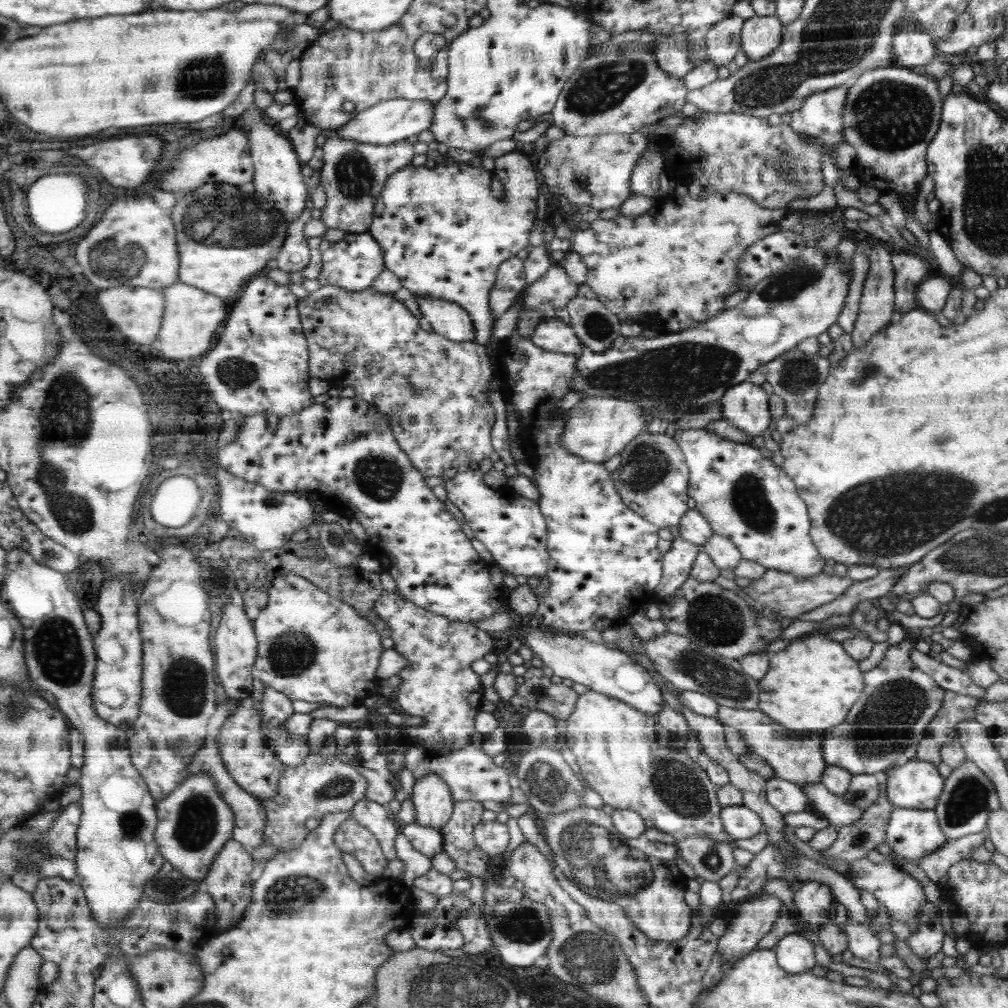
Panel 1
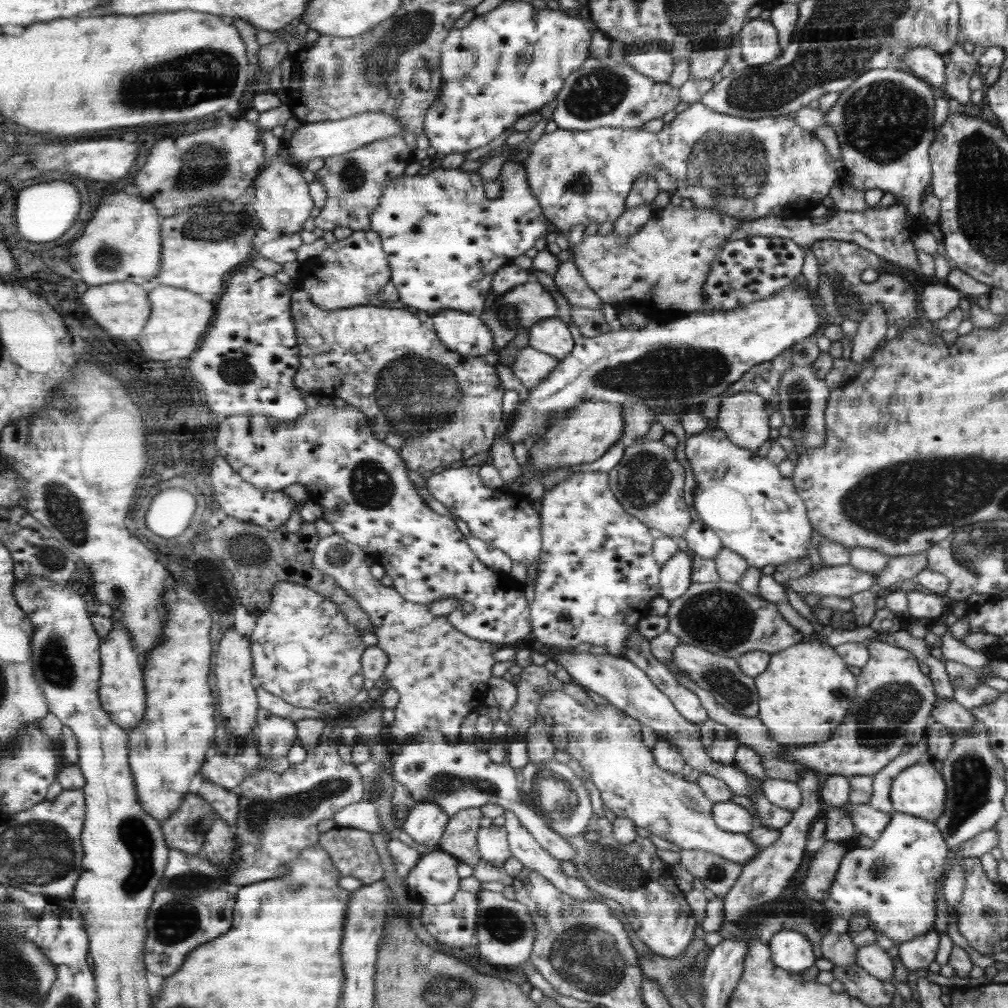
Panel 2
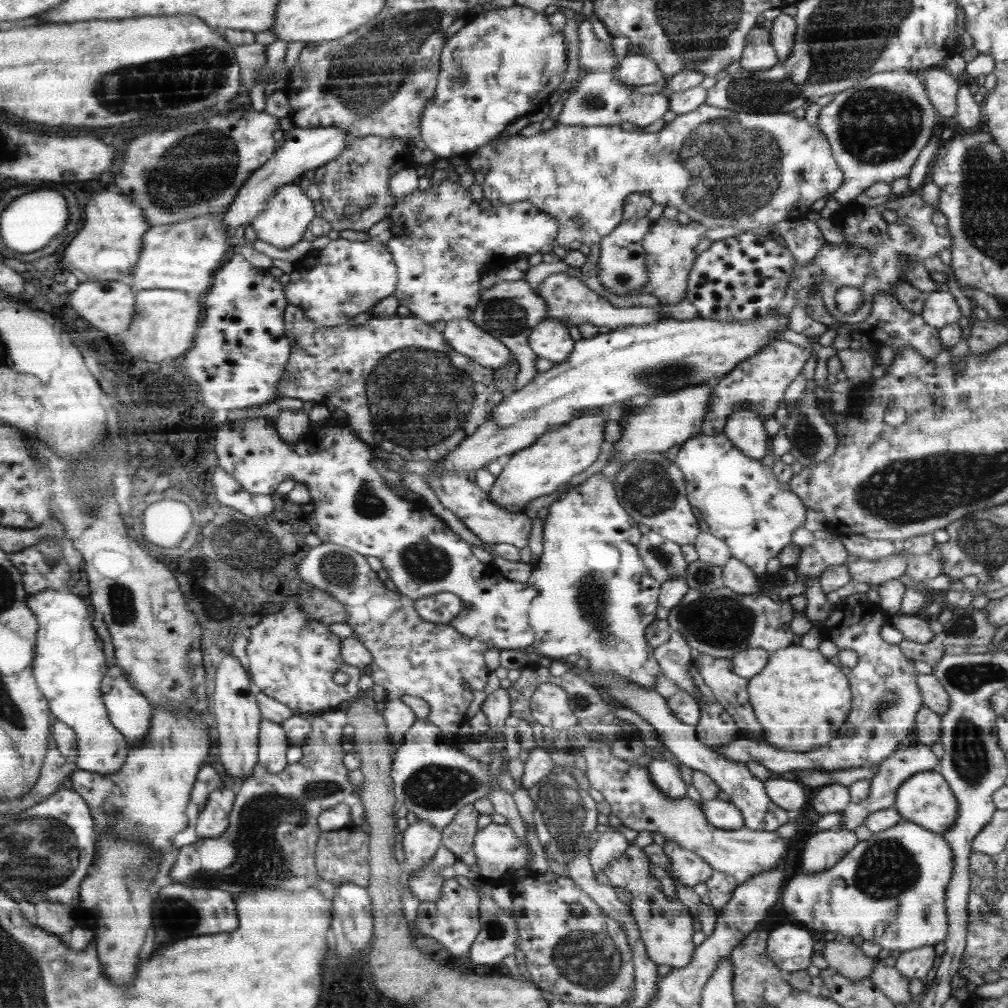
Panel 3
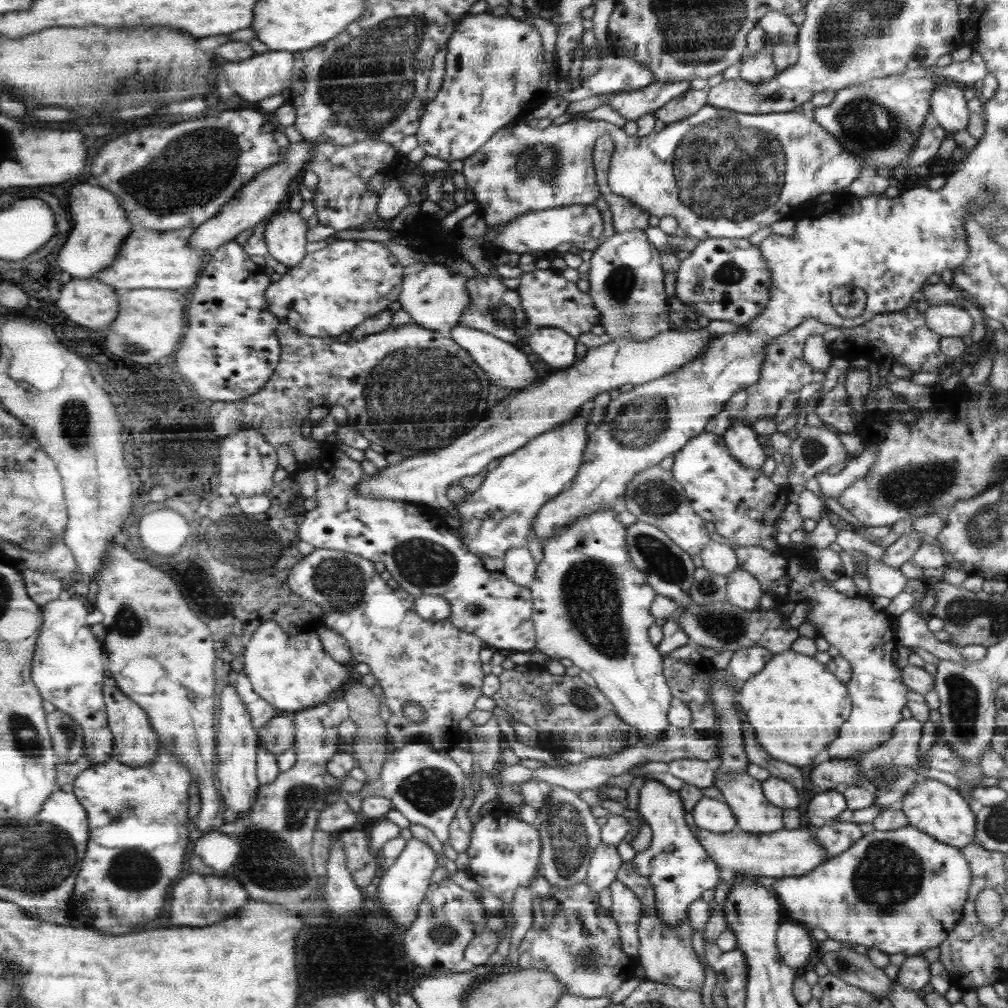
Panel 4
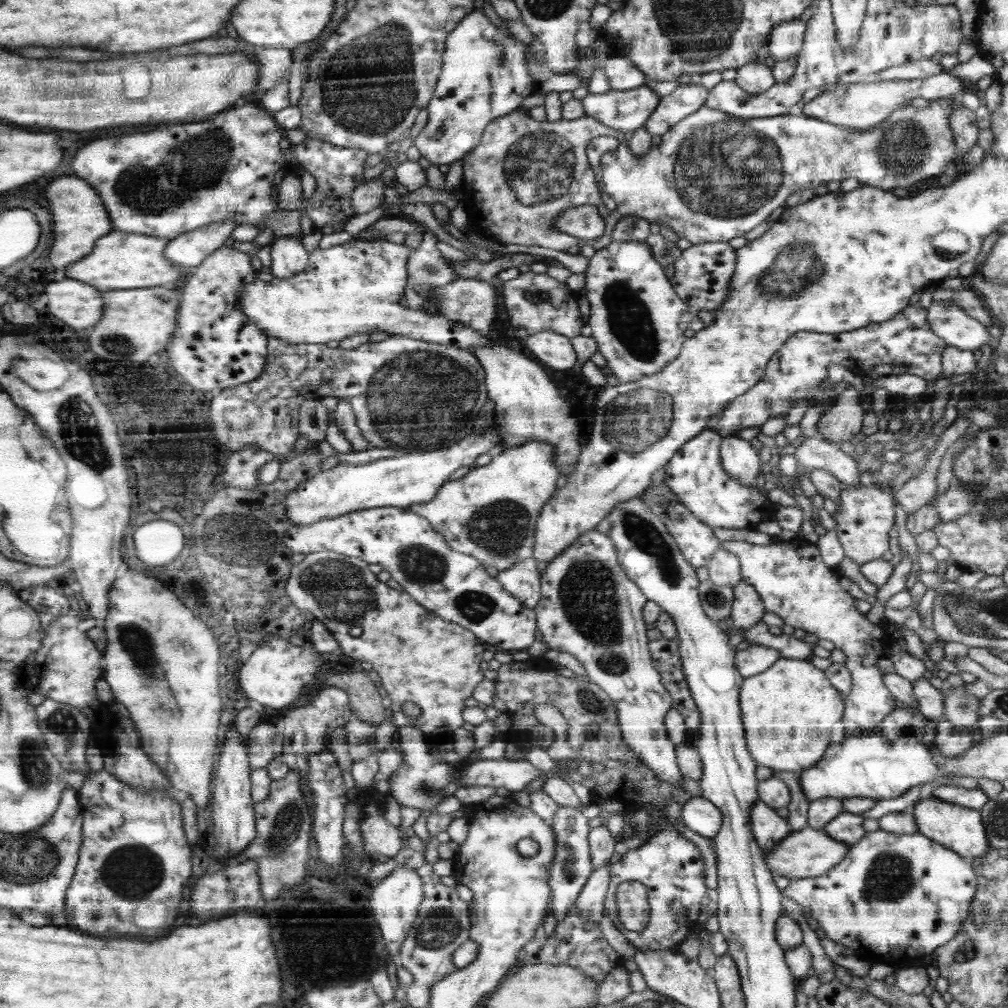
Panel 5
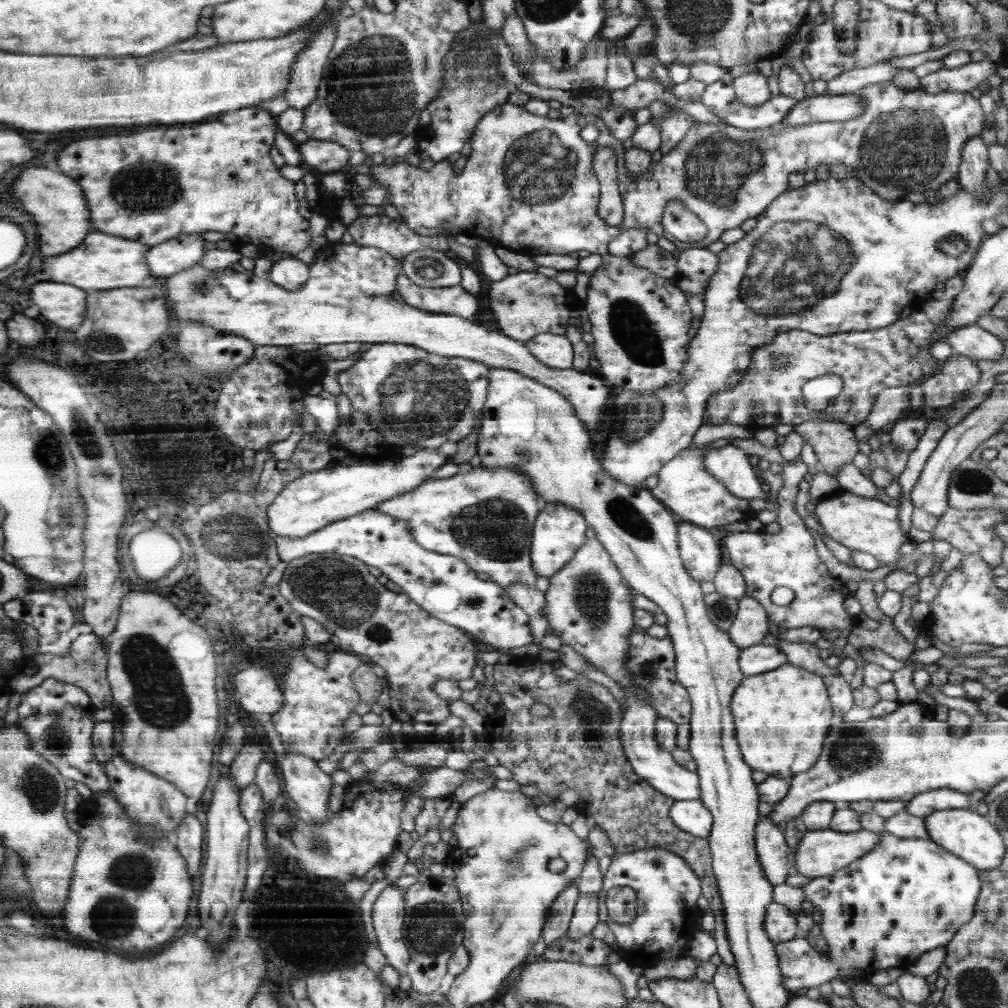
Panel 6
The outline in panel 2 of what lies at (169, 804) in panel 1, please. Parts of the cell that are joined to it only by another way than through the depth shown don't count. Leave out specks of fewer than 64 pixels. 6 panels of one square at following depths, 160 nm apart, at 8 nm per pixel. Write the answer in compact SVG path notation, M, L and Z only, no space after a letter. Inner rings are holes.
M199 793L183 798L179 809L163 822L162 831L167 846L189 855L198 855L204 844L205 832L218 820L218 814L210 802Z

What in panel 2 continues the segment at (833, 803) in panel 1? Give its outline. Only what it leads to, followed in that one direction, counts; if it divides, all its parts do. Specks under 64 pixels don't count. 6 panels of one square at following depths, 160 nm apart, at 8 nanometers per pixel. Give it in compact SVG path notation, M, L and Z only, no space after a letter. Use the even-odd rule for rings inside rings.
M848 802L843 806L832 806L832 808L844 809L851 816L857 834L866 835L874 841L888 826L891 816L882 811L872 808L868 804L853 804Z

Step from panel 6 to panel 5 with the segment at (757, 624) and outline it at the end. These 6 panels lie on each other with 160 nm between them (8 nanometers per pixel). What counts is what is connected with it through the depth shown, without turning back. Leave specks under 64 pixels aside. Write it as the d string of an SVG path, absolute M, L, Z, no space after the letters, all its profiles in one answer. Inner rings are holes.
M741 580L733 588L734 600L730 620L733 623L733 628L750 628L759 620L765 610L762 599L756 592L756 589L748 582Z

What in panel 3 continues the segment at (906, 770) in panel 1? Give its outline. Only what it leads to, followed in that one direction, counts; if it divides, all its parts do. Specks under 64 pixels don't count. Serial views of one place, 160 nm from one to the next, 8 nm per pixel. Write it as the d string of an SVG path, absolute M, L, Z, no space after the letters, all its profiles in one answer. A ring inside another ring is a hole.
M924 770L913 774L897 790L893 804L902 819L919 823L936 834L946 834L955 825L958 814L958 801L946 779L934 770Z

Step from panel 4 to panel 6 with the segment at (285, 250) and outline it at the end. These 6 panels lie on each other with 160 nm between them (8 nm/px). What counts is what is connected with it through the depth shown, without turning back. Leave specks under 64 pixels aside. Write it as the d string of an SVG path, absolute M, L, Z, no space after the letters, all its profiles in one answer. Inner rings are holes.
M291 255L273 263L269 278L287 290L298 290L307 283L309 276L309 264Z

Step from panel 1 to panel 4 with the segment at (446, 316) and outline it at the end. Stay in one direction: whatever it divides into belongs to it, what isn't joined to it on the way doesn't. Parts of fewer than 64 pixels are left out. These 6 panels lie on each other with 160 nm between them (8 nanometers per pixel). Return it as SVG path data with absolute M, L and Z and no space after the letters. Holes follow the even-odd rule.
M463 323L454 326L450 334L451 338L464 347L464 350L467 350L468 354L471 354L471 357L487 371L492 386L512 388L514 390L512 394L514 394L539 380L536 370L532 368L533 364L530 364L526 358L526 352L520 352L520 348L515 347L512 343L506 342L496 335L488 334L487 331L464 326Z

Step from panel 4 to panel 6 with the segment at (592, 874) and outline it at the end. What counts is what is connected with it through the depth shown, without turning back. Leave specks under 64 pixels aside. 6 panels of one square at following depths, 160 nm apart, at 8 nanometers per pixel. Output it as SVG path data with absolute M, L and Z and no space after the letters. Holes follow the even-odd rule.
M592 893L579 896L567 931L568 938L580 940L594 930L598 922L600 922L599 904L599 894Z

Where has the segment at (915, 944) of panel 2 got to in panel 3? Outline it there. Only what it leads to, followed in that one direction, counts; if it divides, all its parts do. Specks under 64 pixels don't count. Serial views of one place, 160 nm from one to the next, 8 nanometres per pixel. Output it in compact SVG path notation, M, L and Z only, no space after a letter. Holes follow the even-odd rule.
M924 946L920 949L904 951L896 954L895 968L903 974L908 982L913 978L924 981L924 978L932 970L934 959L937 957L935 946Z

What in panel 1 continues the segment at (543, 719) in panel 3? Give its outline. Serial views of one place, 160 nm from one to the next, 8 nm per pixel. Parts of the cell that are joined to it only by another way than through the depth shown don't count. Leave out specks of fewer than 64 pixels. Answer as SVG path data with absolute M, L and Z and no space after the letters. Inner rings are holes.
M590 690L585 694L581 694L578 697L575 704L575 711L566 719L566 734L562 737L562 742L566 743L576 756L577 764L580 767L581 773L587 786L594 789L601 797L605 804L609 804L614 809L631 808L636 810L637 813L644 819L644 824L647 828L657 828L662 832L667 832L673 835L678 841L686 838L687 836L709 836L716 842L729 842L734 844L736 839L727 833L723 827L722 814L723 806L716 802L717 792L714 792L716 786L710 784L711 779L706 780L707 771L702 770L696 762L692 762L685 752L668 752L668 748L656 744L656 715L646 714L642 710L639 710L636 706L630 706L628 703L623 702L622 699L614 698L608 694L600 694Z

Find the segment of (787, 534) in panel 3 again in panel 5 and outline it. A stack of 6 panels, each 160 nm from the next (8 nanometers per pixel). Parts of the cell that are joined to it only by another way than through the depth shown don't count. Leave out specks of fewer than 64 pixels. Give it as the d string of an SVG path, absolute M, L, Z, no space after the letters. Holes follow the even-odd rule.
M705 429L703 433L698 434L685 444L679 450L679 453L676 453L667 463L667 466L664 467L666 477L663 482L668 484L668 487L678 495L680 501L687 505L688 510L696 515L696 518L703 520L712 528L748 528L755 530L756 524L762 520L762 516L764 518L778 516L779 504L771 502L768 497L762 495L755 484L742 484L739 480L732 479L732 476L728 475L727 470L723 467L721 450L722 436L712 430Z

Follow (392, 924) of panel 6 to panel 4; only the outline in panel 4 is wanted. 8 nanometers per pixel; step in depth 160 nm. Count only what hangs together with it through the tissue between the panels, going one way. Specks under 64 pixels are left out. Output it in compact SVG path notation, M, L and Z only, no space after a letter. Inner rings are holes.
M412 837L407 840L407 845L399 857L380 873L376 883L381 892L378 902L382 904L386 916L392 919L398 928L406 931L406 928L415 923L419 907L431 887L431 877L437 866L436 853L428 846L428 843Z

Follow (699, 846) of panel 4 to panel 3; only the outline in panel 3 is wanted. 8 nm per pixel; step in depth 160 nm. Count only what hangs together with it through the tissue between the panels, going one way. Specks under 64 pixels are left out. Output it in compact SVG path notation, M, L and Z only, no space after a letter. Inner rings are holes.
M661 754L651 762L648 769L654 783L662 789L663 794L671 798L683 798L686 796L686 784L680 775L679 764L671 759L664 758ZM670 839L665 840L663 851L670 859L670 878L678 881L680 884L686 884L686 887L706 883L715 871L711 865L704 861L695 851L685 849Z

